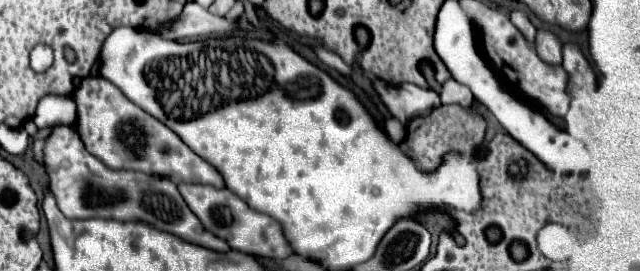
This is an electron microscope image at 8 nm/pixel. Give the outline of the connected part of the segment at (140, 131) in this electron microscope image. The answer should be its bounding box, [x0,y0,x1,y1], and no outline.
[73,78,225,188]

